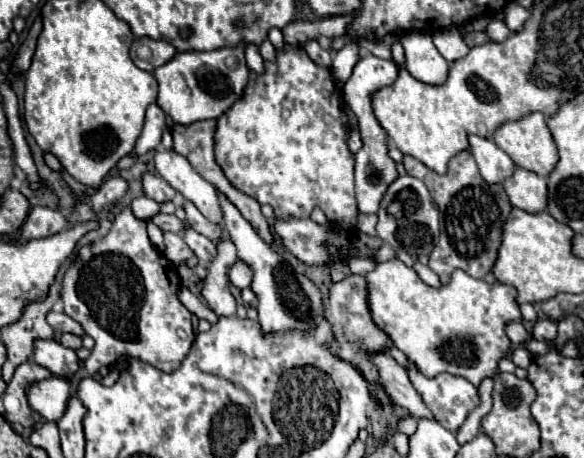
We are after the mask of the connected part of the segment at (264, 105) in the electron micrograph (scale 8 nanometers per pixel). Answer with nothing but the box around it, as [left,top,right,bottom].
[215,43,357,229]

